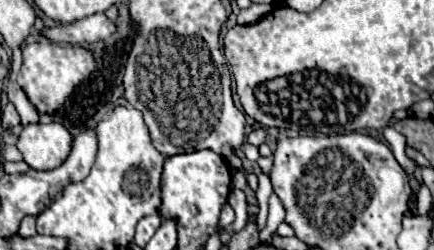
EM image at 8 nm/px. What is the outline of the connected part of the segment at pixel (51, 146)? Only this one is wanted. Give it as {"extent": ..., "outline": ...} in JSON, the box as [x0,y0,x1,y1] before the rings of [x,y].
{"extent":[17,123,73,169],"outline":[[[61,123],[25,125],[17,143],[23,159],[33,169],[55,169],[71,151],[73,137]]]}

